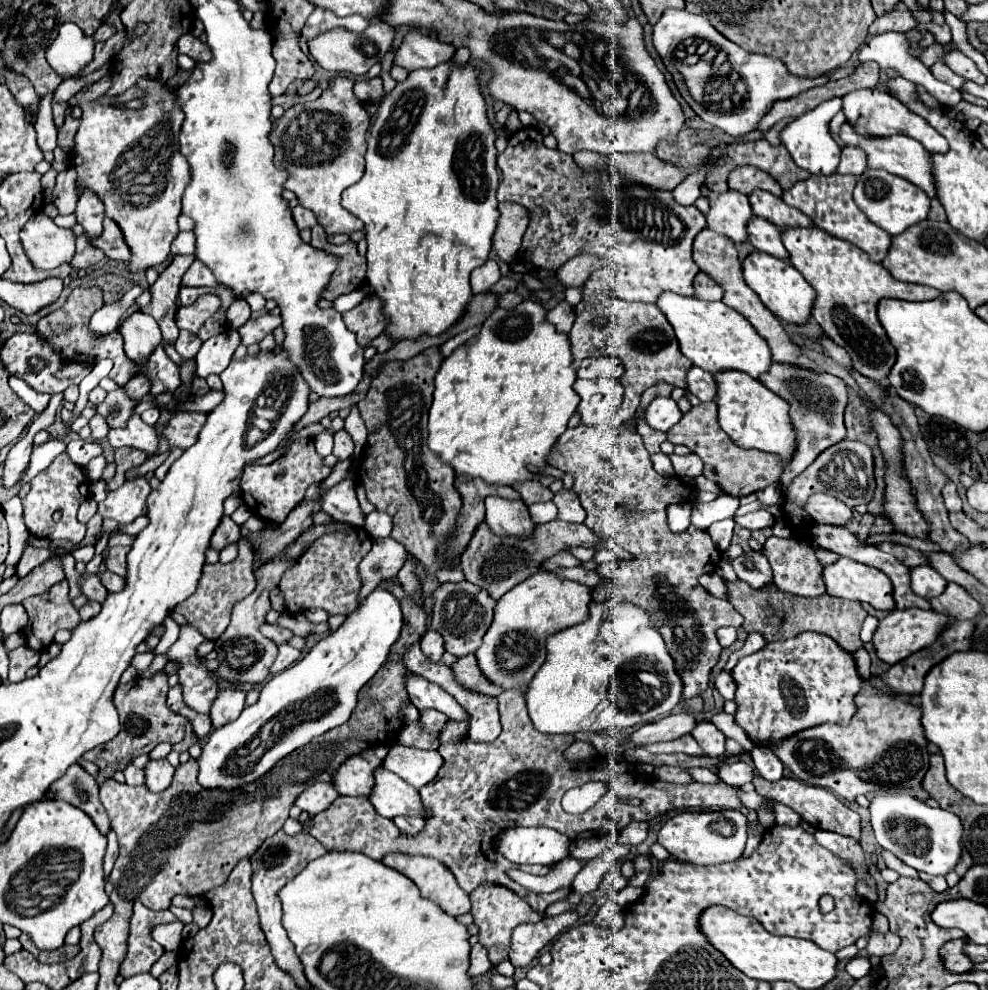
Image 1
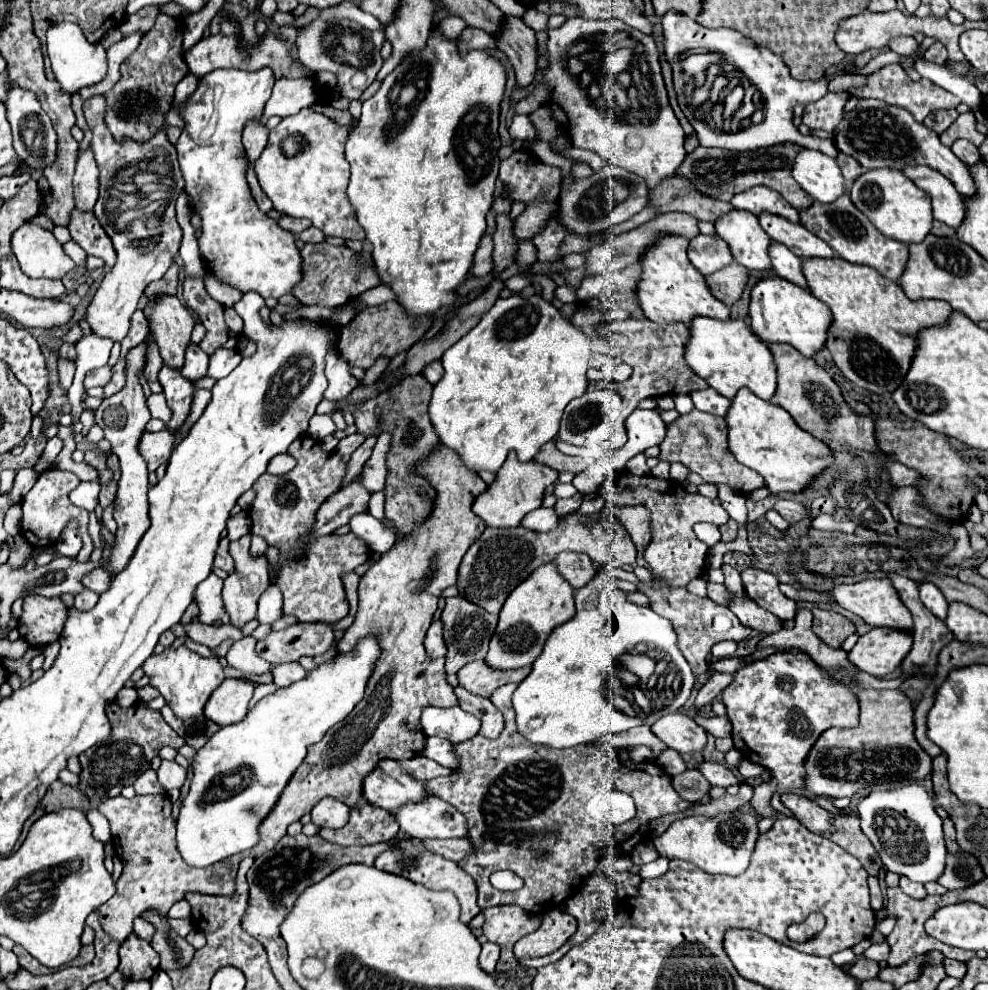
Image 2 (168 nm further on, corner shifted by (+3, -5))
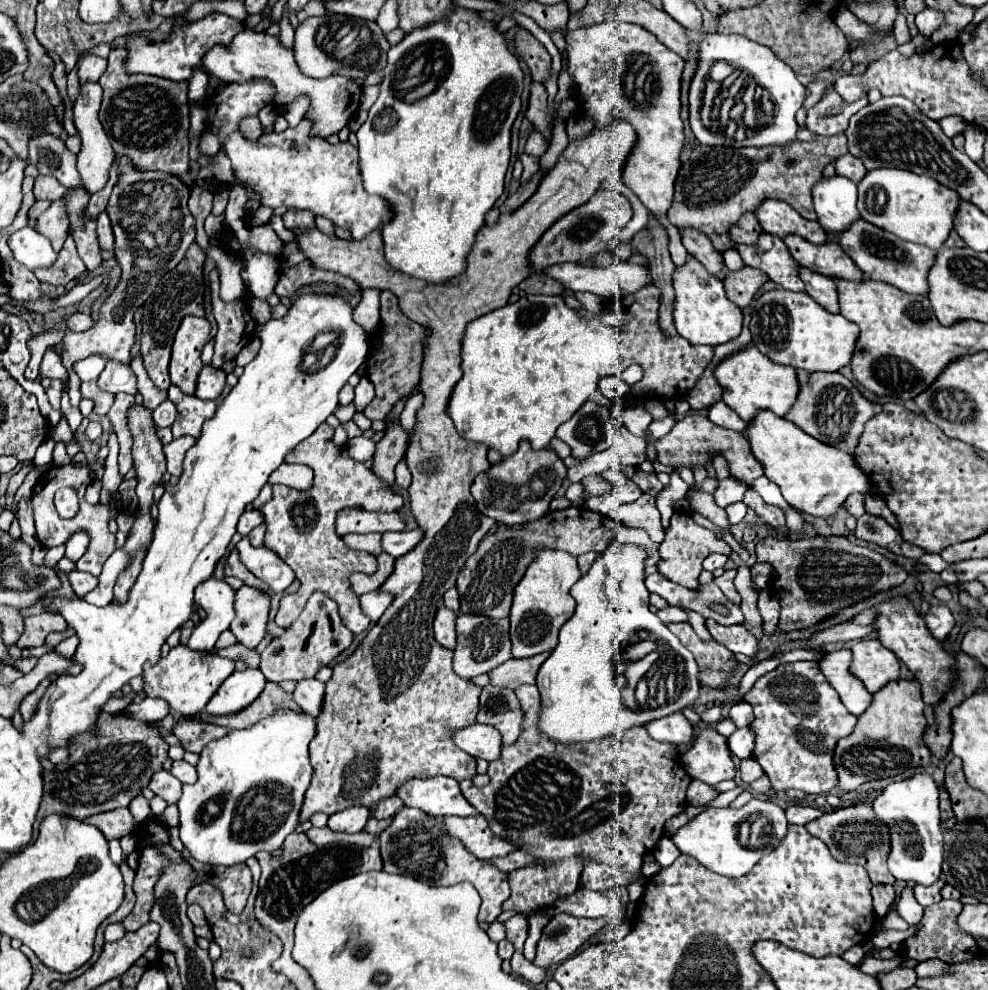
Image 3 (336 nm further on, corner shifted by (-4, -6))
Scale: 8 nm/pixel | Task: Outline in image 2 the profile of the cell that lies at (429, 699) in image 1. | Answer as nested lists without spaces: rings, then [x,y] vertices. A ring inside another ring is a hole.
[[[427,706],[421,712],[421,726],[427,736],[439,736],[449,742],[463,742],[469,740],[479,732],[481,722],[457,708],[439,708]]]

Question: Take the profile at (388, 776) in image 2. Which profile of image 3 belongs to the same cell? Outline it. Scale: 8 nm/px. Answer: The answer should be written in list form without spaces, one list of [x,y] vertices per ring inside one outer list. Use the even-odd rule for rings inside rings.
[[[430,777],[430,779],[410,779],[404,783],[398,793],[404,805],[418,807],[428,815],[440,817],[474,817],[480,815],[462,795],[460,783],[452,777]]]

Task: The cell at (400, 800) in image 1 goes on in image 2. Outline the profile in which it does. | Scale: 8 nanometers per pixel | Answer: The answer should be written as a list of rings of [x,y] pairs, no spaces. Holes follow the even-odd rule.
[[[437,796],[403,804],[393,816],[401,832],[413,838],[463,838],[467,834],[463,814]]]

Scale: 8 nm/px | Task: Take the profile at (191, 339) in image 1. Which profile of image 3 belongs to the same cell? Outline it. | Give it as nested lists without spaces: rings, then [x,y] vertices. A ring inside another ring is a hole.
[[[206,365],[200,371],[198,377],[198,387],[196,387],[196,397],[204,401],[218,401],[222,397],[222,389],[226,385],[226,375],[222,369],[214,369]]]

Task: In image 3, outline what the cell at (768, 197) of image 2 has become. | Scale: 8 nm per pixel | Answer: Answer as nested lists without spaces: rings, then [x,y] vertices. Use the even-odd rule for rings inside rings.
[[[776,199],[762,201],[758,205],[756,217],[766,233],[776,235],[780,239],[784,239],[788,235],[800,235],[802,239],[806,239],[814,245],[822,245],[828,241],[828,235],[824,233],[824,229],[820,227],[818,221],[808,221],[808,219],[800,217],[784,201],[776,201]]]

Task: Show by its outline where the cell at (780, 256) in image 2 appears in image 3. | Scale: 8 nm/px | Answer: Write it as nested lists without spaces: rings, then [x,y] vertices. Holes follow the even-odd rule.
[[[806,267],[800,269],[800,277],[806,283],[808,295],[816,303],[820,303],[830,313],[840,313],[840,309],[838,309],[838,289],[836,289],[836,283],[830,277],[814,273]]]

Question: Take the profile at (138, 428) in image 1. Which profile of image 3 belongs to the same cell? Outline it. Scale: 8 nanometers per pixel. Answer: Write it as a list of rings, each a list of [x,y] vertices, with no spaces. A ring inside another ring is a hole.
[[[180,437],[174,439],[172,443],[164,445],[164,453],[166,453],[166,461],[168,461],[168,473],[172,473],[174,477],[182,475],[182,461],[186,451],[194,445],[194,437]]]

